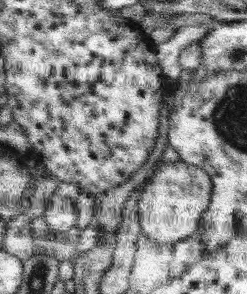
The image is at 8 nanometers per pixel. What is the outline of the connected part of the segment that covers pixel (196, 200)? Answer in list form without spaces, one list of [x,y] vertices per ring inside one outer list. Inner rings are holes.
[[[181,161],[163,165],[153,173],[137,203],[140,228],[155,243],[177,243],[189,237],[200,227],[203,212],[211,201],[212,189],[211,177],[199,167]]]

